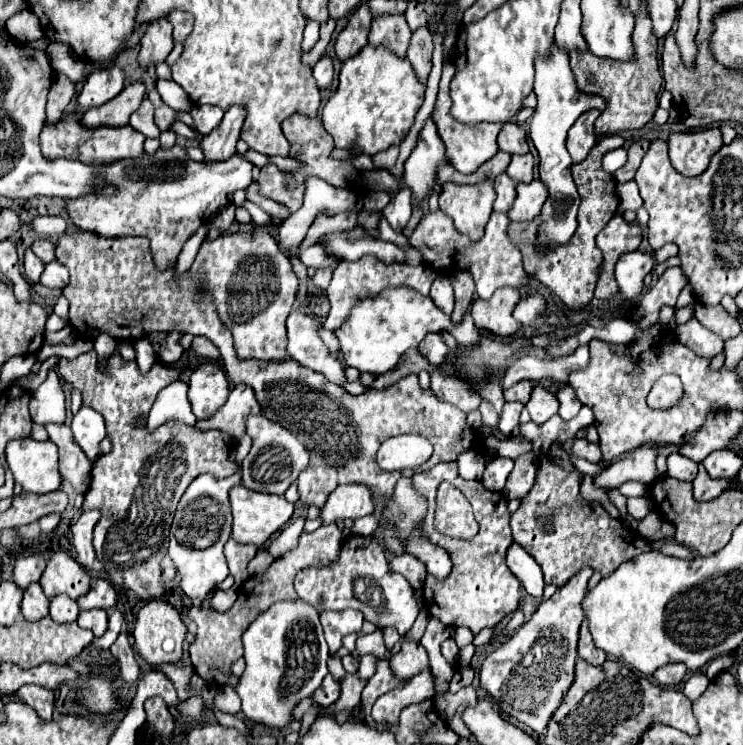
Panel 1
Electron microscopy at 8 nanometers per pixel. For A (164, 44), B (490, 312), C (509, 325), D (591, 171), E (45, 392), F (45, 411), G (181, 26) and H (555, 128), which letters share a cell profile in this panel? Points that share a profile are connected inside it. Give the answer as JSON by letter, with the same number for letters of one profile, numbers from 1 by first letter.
{"A":1,"B":2,"C":2,"D":3,"E":4,"F":4,"G":5,"H":6}

